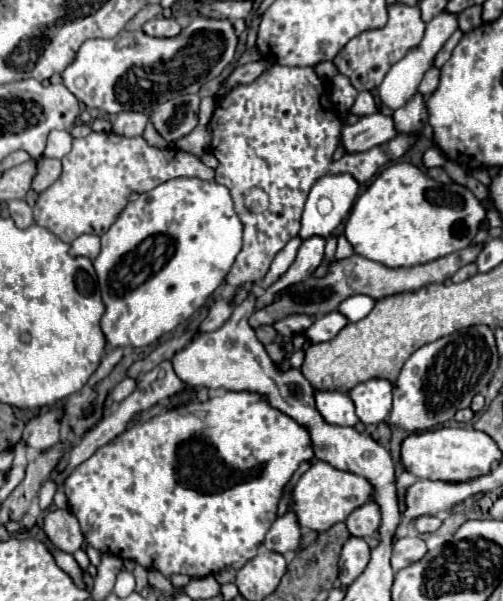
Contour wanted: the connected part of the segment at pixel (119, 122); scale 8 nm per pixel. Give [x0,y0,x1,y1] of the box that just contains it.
[112,112,148,136]

